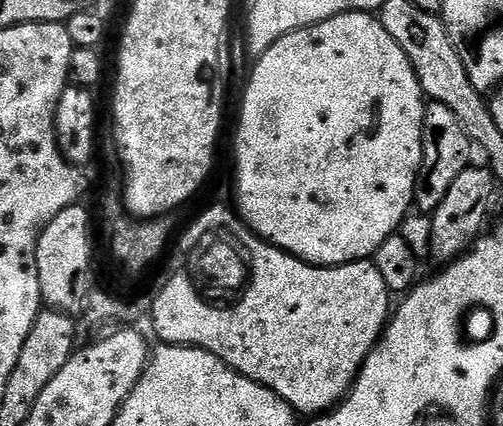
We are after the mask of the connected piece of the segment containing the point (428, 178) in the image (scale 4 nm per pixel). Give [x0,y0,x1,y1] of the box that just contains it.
[413,103,475,214]

